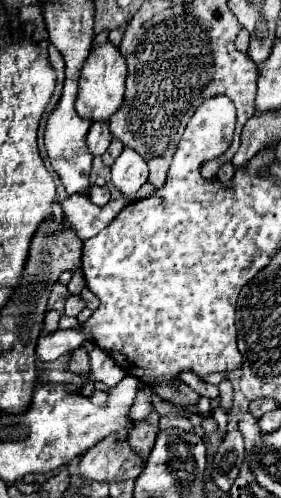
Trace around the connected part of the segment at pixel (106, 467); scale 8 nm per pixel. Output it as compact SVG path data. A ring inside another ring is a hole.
M102 440L96 448L90 448L82 462L80 474L98 482L124 482L136 480L144 468L144 458L140 458L128 440L116 444L116 440Z

